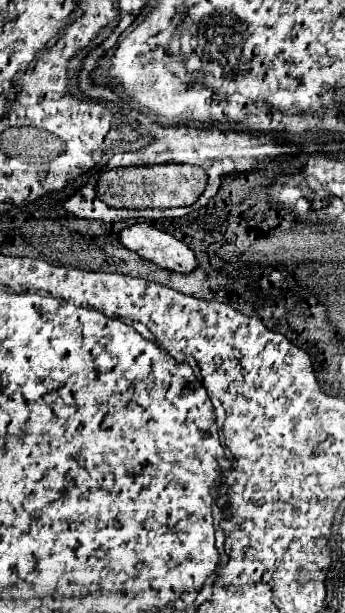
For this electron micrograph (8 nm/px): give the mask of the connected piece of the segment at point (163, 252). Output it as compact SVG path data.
M134 223L130 227L124 227L118 231L118 241L158 267L178 273L190 273L196 269L194 253L182 241L166 231L156 229L154 225Z

